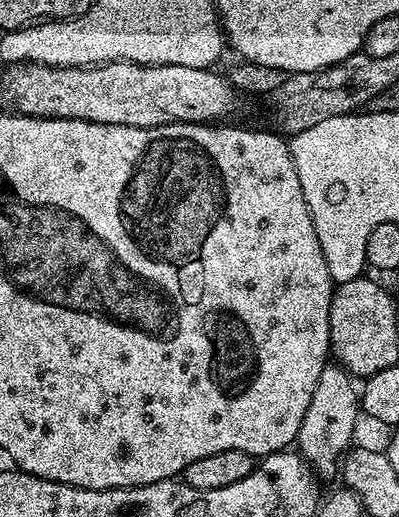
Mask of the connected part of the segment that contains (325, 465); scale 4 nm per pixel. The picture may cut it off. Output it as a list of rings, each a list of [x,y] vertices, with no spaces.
[[[326,363],[319,383],[315,383],[315,395],[311,395],[311,404],[303,423],[299,423],[296,452],[309,462],[309,468],[317,475],[318,482],[326,483],[339,473],[339,462],[354,444],[353,432],[357,429],[357,413],[362,412],[359,400],[359,385],[352,373],[336,363]]]

